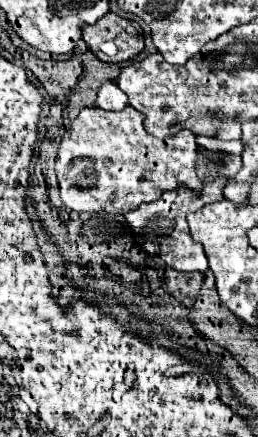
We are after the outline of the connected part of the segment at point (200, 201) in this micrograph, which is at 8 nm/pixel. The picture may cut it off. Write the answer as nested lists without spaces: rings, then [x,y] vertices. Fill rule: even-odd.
[[[222,180],[208,183],[204,186],[204,194],[200,198],[194,192],[188,192],[186,188],[178,188],[172,192],[164,192],[164,196],[156,202],[142,204],[134,212],[128,212],[124,218],[134,234],[136,244],[142,246],[142,250],[146,254],[162,258],[166,262],[166,266],[170,266],[178,272],[200,272],[202,276],[208,276],[208,260],[204,256],[202,246],[190,238],[186,212],[194,212],[194,210],[202,208],[204,204],[222,200],[222,188],[224,188]]]

